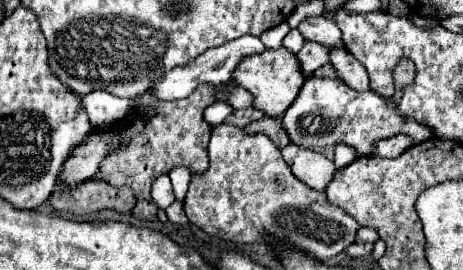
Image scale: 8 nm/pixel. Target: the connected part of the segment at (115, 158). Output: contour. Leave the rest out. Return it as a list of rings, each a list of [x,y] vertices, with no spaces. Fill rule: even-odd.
[[[198,86],[188,98],[160,102],[150,94],[140,96],[142,102],[154,106],[158,110],[156,116],[144,116],[142,110],[134,108],[122,122],[114,128],[120,132],[124,146],[120,152],[110,154],[100,164],[100,178],[112,186],[130,186],[136,196],[136,208],[132,216],[140,220],[156,220],[158,206],[150,198],[150,186],[160,174],[168,174],[174,166],[186,166],[192,174],[200,174],[208,168],[208,142],[212,134],[212,126],[204,120],[204,110],[214,102],[214,86]]]

